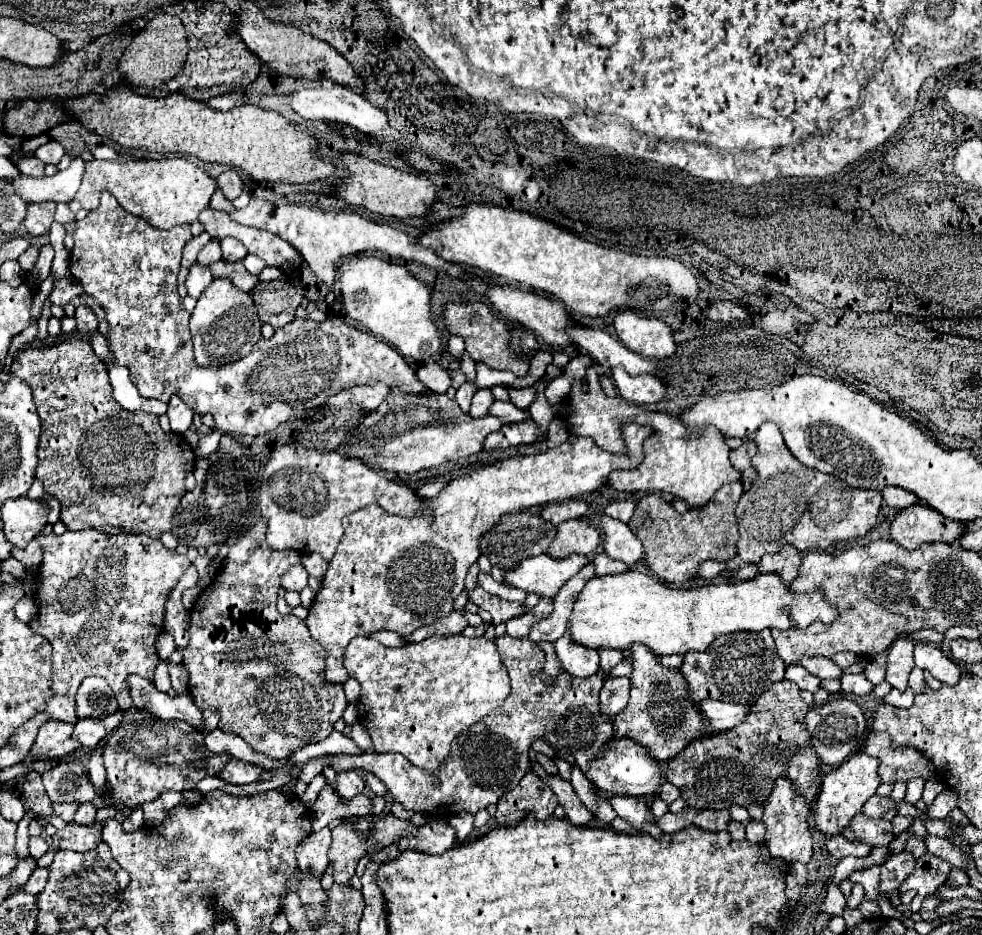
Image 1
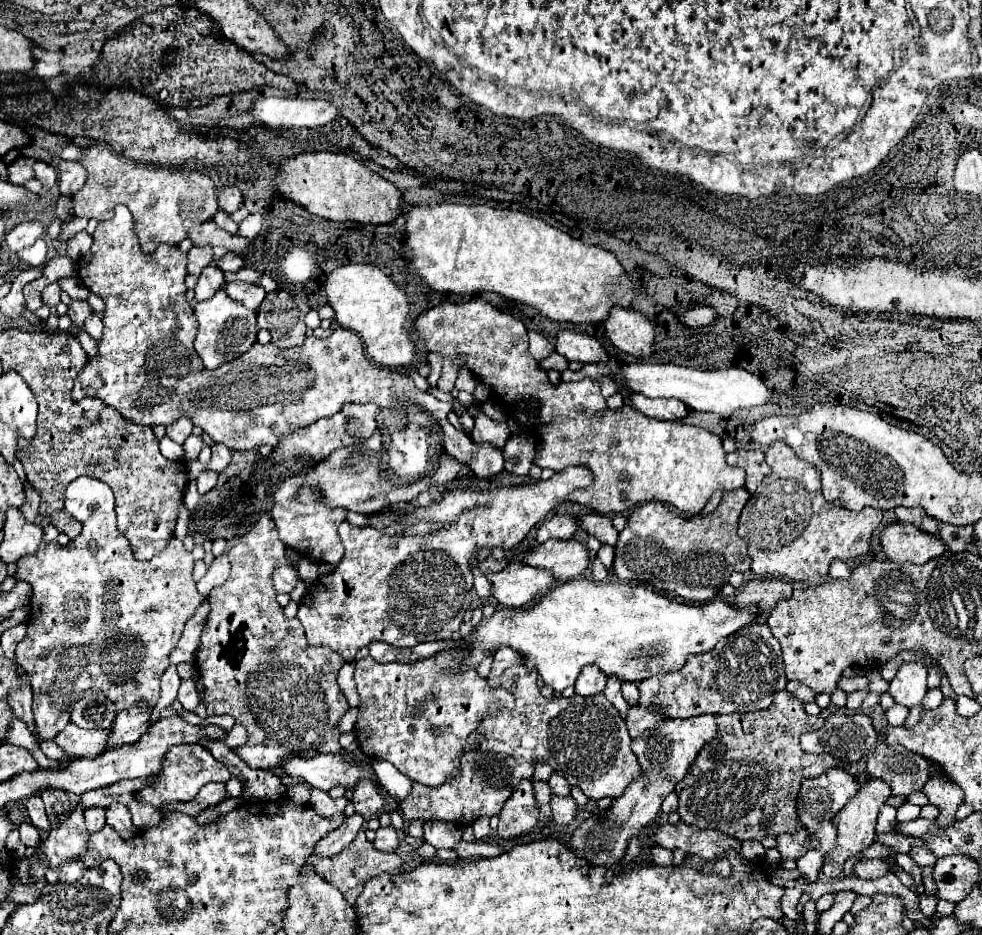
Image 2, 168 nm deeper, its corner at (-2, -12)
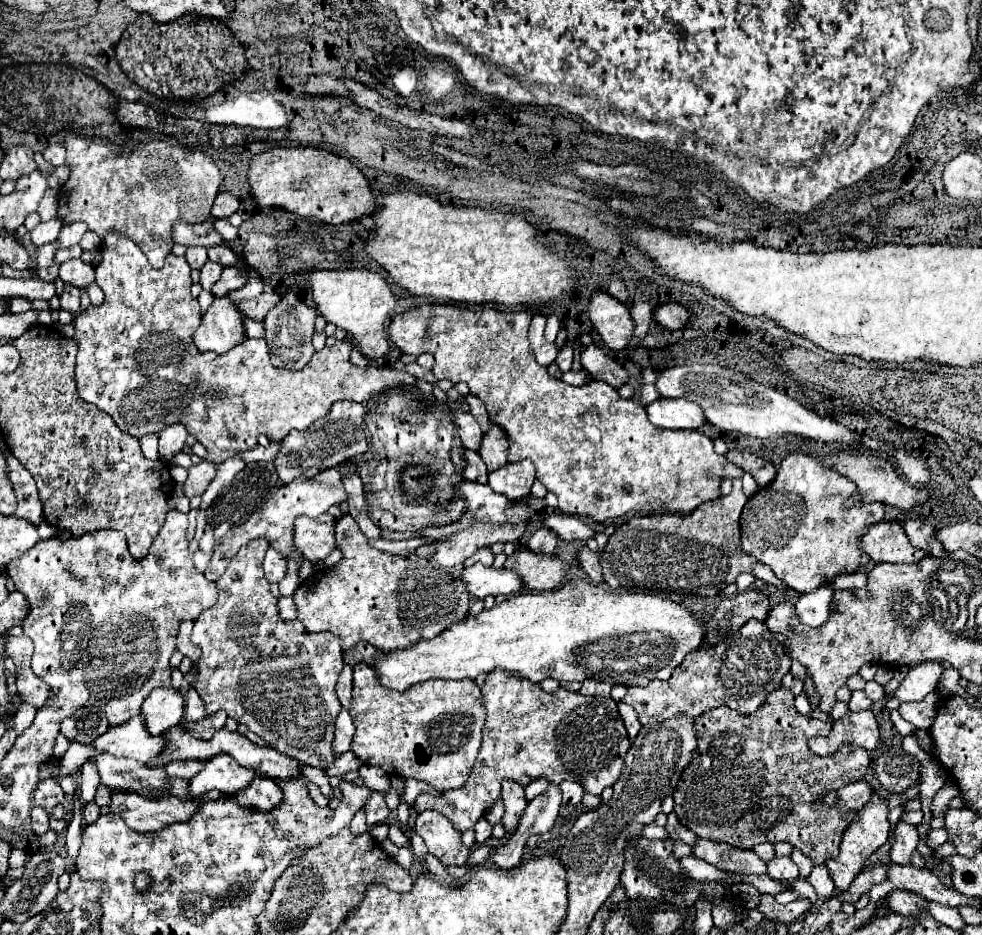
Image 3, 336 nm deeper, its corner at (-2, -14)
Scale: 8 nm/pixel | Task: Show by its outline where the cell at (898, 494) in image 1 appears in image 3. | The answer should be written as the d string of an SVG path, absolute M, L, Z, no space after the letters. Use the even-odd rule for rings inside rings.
M907 520L903 524L905 534L909 542L915 548L925 550L929 556L941 556L943 554L943 544L935 538L935 528L923 520Z

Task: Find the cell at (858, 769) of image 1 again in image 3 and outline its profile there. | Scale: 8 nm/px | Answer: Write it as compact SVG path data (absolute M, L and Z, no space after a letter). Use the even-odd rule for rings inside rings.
M875 798L871 800L869 804L865 804L861 810L859 810L859 820L853 822L845 834L843 834L843 840L841 840L841 854L839 858L835 860L829 860L827 862L827 868L829 868L829 874L835 882L835 886L845 892L849 890L851 882L855 880L855 876L859 876L865 868L865 860L877 852L879 846L883 846L889 838L889 830L891 830L891 824L887 820L887 814L889 814L889 808L887 808L887 802L883 798Z

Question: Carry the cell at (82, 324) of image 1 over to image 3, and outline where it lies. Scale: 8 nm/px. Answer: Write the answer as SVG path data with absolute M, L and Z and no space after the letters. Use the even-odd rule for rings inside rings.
M65 286L65 290L63 290L63 294L59 296L59 300L61 300L61 308L63 308L63 310L69 310L69 312L73 312L73 314L79 312L79 288L75 288L75 286Z

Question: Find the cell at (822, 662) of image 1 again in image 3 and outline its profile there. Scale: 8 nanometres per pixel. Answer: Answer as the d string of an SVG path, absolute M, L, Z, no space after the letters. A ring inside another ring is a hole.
M867 682L867 686L865 686L865 692L867 692L867 696L871 698L871 700L883 700L885 696L887 696L887 692L885 692L885 688L883 686L879 686L877 682Z

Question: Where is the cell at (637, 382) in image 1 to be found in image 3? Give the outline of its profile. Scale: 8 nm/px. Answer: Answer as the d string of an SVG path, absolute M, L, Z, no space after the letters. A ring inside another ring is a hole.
M661 398L645 406L649 420L659 428L699 430L707 418L703 410L685 398Z

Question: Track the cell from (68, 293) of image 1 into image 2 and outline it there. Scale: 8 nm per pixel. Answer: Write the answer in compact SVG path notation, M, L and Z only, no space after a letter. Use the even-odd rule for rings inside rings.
M55 282L55 284L51 284L51 286L47 286L47 288L43 290L43 294L41 294L43 304L45 304L45 306L49 306L49 308L51 308L51 306L57 306L57 304L61 302L61 300L59 300L59 298L61 298L61 292L63 292L63 290L59 288L59 284L57 284L57 282Z

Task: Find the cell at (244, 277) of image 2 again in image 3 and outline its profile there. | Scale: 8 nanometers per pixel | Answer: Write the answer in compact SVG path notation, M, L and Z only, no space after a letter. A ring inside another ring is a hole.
M227 266L227 268L223 268L221 278L211 288L211 294L213 296L225 296L231 290L243 288L245 282L247 282L247 270L239 270L237 266Z

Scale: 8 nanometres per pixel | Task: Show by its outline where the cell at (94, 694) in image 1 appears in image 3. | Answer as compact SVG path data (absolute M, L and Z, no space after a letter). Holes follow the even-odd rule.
M85 706L61 722L61 734L79 744L91 744L99 734L105 734L107 728L109 722L105 714L95 706Z

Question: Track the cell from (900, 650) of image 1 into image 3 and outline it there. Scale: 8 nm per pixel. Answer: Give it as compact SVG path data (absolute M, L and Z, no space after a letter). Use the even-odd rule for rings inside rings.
M925 662L925 664L917 664L915 668L909 668L909 672L903 678L903 682L899 684L895 696L901 702L923 700L929 692L935 692L941 672L943 672L943 666L939 662Z

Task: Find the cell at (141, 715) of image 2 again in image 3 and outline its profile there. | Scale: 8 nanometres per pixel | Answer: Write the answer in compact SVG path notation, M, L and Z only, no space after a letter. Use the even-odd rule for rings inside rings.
M173 686L153 690L141 708L147 720L147 730L151 734L161 734L171 726L177 726L183 718L183 710L185 710L183 694Z

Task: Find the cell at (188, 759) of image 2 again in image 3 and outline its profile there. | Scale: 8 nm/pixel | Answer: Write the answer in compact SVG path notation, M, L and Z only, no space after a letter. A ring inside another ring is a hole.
M219 754L209 758L205 768L191 778L189 790L195 796L207 790L219 790L223 794L233 796L239 790L247 788L259 776L267 776L267 774L261 774L259 770L253 770L253 768L245 768L227 754Z

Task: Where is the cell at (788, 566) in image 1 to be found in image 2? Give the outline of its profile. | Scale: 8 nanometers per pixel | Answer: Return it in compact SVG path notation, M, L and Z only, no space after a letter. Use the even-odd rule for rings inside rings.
M755 578L755 580L749 580L745 586L741 586L737 590L737 598L735 598L735 606L751 606L755 604L759 608L759 614L769 614L775 604L779 600L787 600L791 598L791 592L793 592L793 584L791 580L775 580L775 578Z

